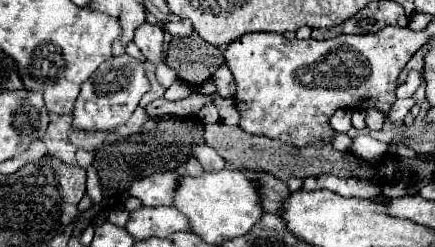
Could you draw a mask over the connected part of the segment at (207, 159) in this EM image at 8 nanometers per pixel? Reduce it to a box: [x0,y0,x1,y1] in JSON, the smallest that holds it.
[192,140,226,170]

